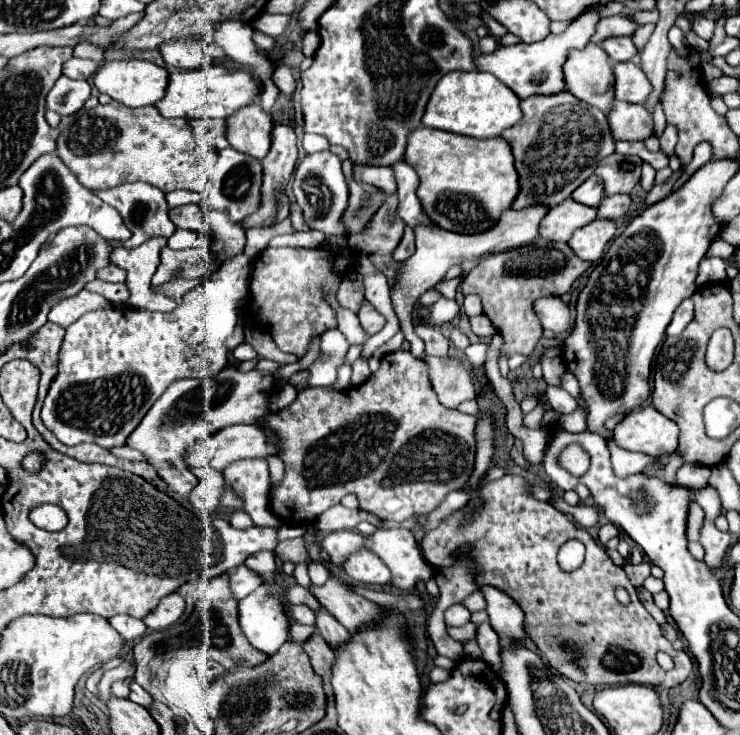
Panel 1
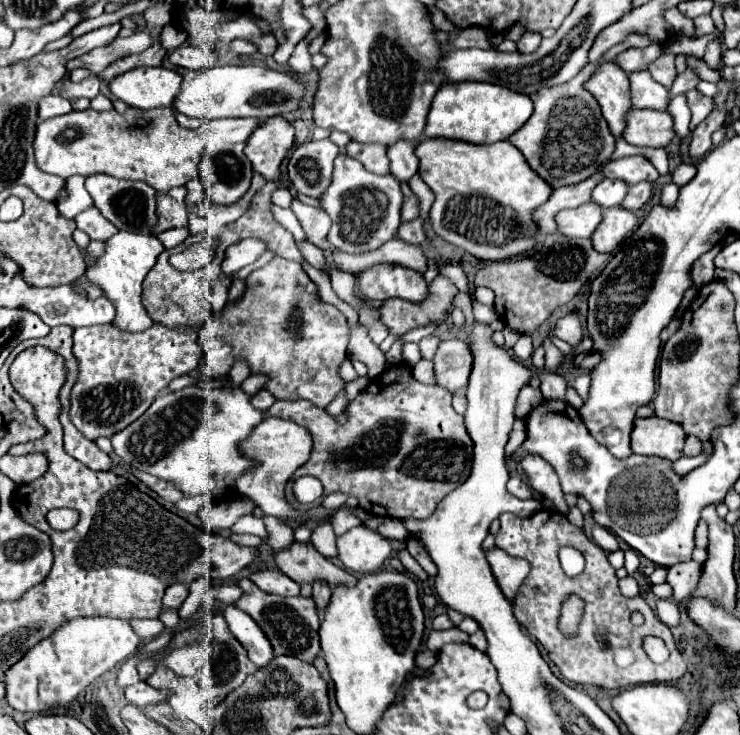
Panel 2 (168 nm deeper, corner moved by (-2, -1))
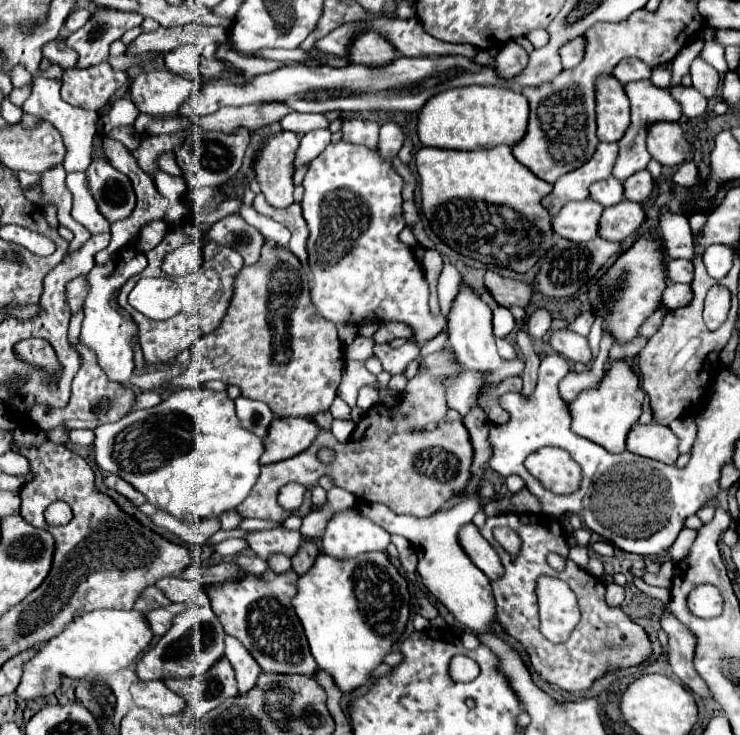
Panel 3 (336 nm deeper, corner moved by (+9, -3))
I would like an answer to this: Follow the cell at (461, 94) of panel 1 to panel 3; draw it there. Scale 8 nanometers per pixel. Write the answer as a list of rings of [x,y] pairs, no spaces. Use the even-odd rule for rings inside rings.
[[[466,86],[432,96],[418,114],[418,136],[424,146],[480,150],[500,144],[514,146],[528,128],[528,100],[508,86]]]

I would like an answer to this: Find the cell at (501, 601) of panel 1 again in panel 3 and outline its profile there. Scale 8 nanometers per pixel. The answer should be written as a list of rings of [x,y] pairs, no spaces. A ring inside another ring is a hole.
[[[470,522],[464,524],[458,532],[458,542],[464,548],[464,552],[468,554],[468,558],[490,578],[496,580],[500,578],[500,574],[504,574],[502,570],[502,562],[498,558],[498,554],[494,552],[494,548],[484,540],[484,536],[478,532],[478,528]]]

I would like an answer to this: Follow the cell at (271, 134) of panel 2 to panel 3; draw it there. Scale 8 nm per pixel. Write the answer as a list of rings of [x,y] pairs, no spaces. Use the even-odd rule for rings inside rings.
[[[278,132],[264,138],[262,150],[254,164],[260,188],[274,208],[288,208],[294,202],[294,158],[300,140],[294,132]]]

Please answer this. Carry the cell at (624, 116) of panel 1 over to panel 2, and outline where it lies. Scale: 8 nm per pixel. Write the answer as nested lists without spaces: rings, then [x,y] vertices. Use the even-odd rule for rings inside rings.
[[[631,108],[625,114],[625,122],[627,126],[621,138],[633,146],[665,148],[675,138],[673,118],[669,116],[669,112]]]

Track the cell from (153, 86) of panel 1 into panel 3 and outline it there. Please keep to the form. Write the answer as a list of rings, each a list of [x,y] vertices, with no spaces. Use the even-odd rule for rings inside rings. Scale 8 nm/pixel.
[[[168,70],[142,72],[130,86],[132,102],[138,112],[168,118],[196,92],[196,82],[176,76]]]

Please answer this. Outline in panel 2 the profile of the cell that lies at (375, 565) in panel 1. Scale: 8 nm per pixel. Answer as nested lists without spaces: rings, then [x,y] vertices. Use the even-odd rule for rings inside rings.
[[[355,526],[337,540],[339,560],[353,574],[371,574],[385,568],[391,556],[391,544],[379,532],[367,526]]]

